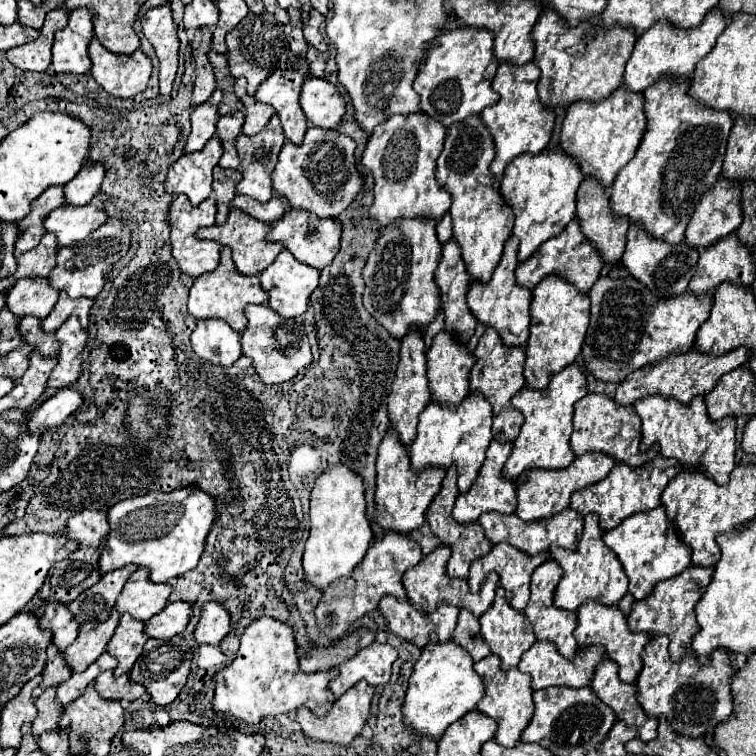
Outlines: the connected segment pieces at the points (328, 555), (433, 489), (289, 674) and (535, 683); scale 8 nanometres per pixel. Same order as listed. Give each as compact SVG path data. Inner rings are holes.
M348 467L324 471L310 493L310 537L306 541L302 565L304 581L324 591L338 577L348 577L364 559L372 541L370 521L366 519L364 485Z
M388 431L378 447L378 459L376 459L376 511L374 521L384 531L396 531L402 535L408 535L416 527L424 525L424 515L436 493L440 491L440 483L444 479L446 471L442 469L424 469L424 473L414 473L410 467L408 449L398 441L398 437Z
M260 617L246 627L240 639L236 659L214 675L214 711L238 717L246 723L260 723L264 717L294 713L300 707L308 707L314 715L326 715L330 711L334 695L330 695L328 683L338 675L338 669L312 675L302 673L298 667L294 635L286 623L272 617Z
M536 641L520 659L518 669L532 677L532 689L548 689L548 687L588 687L594 679L594 671L598 663L604 659L604 647L586 647L576 653L572 661L564 659L556 647L548 641Z

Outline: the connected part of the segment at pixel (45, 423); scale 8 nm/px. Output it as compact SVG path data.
M60 389L56 395L46 399L38 409L28 413L28 431L44 433L52 427L60 427L68 415L72 415L82 405L82 395L72 389Z

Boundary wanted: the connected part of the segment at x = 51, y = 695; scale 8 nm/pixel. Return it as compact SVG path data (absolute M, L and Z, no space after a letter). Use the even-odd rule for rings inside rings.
M48 687L38 699L36 699L36 709L38 717L32 723L32 735L40 737L42 733L48 733L58 727L60 721L60 707L56 705L56 687Z

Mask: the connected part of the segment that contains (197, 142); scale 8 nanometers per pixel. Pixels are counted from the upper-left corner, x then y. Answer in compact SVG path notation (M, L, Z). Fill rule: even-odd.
M216 89L214 95L212 95L206 103L198 105L198 107L192 111L192 131L190 131L190 135L188 135L184 153L200 151L200 149L206 145L206 141L216 133L220 95L222 95L222 91Z

